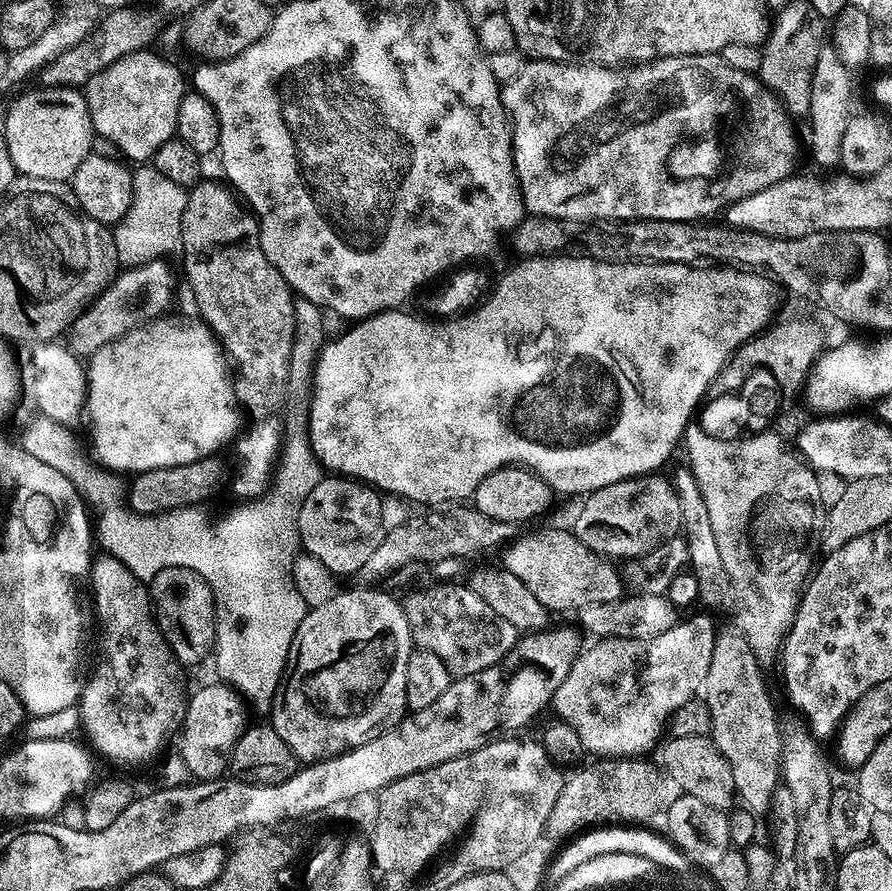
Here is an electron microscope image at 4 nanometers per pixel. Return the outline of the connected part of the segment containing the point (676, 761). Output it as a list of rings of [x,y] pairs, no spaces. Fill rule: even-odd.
[[[672,736],[659,745],[659,752],[658,763],[661,769],[675,787],[676,784],[680,787],[681,793],[694,798],[702,798],[706,806],[714,806],[719,812],[728,812],[735,805],[732,803],[737,803],[738,797],[730,762],[726,762],[726,758],[716,749],[716,744],[709,737],[678,738]]]

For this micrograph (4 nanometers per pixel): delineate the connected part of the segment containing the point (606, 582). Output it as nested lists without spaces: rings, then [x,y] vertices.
[[[544,528],[541,532],[532,532],[529,536],[524,534],[511,541],[508,550],[509,552],[502,560],[503,567],[513,572],[518,578],[522,578],[522,582],[530,586],[530,594],[534,594],[538,602],[542,602],[542,606],[548,608],[549,613],[568,612],[571,608],[572,611],[579,610],[582,606],[590,606],[590,602],[614,602],[626,596],[624,580],[620,577],[619,570],[616,569],[619,567],[613,561],[599,556],[597,552],[585,546],[578,539],[575,531],[563,532],[560,528]]]

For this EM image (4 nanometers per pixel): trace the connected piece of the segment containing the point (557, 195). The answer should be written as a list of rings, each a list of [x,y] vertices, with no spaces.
[[[702,54],[701,56],[667,56],[662,60],[654,60],[639,66],[621,66],[619,68],[600,68],[597,64],[554,64],[549,60],[529,59],[522,71],[502,88],[502,99],[504,110],[510,117],[510,127],[512,130],[512,157],[516,167],[516,180],[520,184],[520,193],[524,199],[524,210],[530,216],[545,216],[551,220],[584,220],[580,222],[619,222],[621,220],[690,220],[693,222],[703,221],[706,216],[712,216],[715,212],[723,213],[728,205],[762,190],[766,186],[776,184],[779,180],[784,180],[792,166],[792,128],[788,125],[789,115],[782,109],[782,105],[773,93],[769,92],[759,79],[751,72],[734,70],[724,61],[720,54]]]

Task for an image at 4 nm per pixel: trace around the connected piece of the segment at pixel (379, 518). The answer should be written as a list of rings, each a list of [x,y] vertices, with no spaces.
[[[339,474],[325,475],[310,490],[298,514],[298,530],[303,551],[318,558],[322,566],[333,572],[335,568],[349,568],[353,574],[367,569],[374,550],[382,546],[386,531],[384,504],[381,493],[371,484],[361,484]]]

